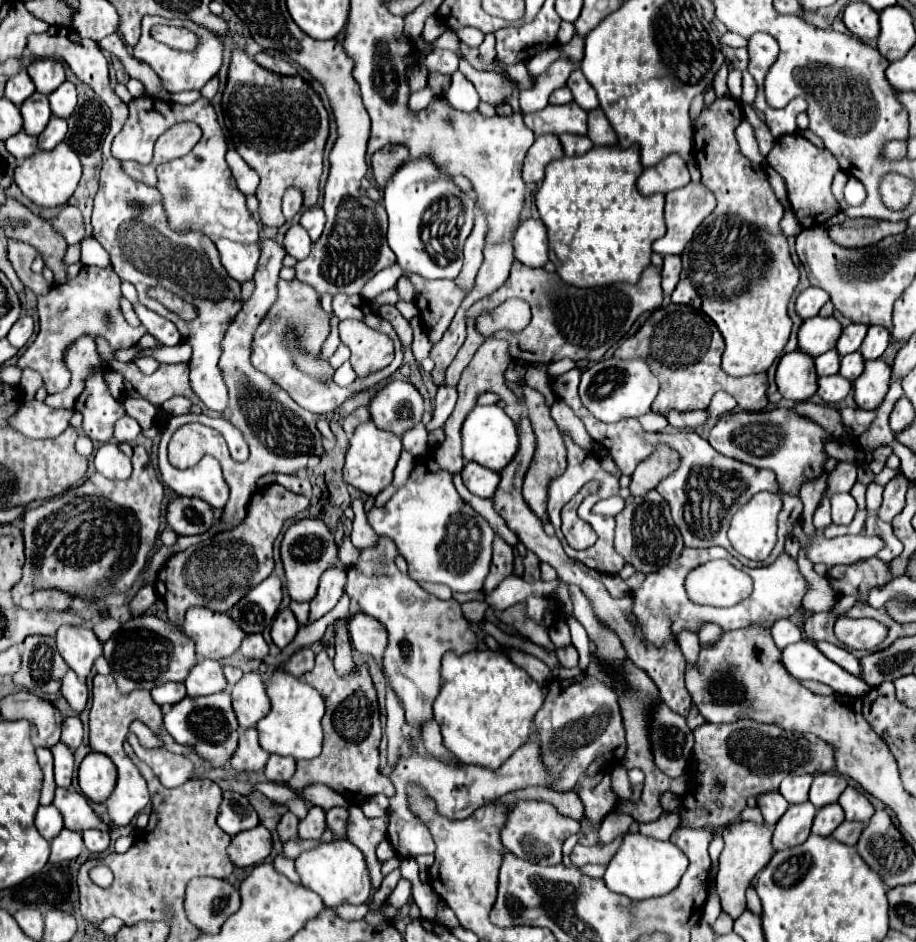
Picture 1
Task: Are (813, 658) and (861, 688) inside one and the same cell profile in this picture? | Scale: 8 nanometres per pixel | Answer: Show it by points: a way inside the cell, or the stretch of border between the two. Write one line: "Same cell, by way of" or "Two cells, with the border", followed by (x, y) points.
Same cell, by way of (839, 674)

